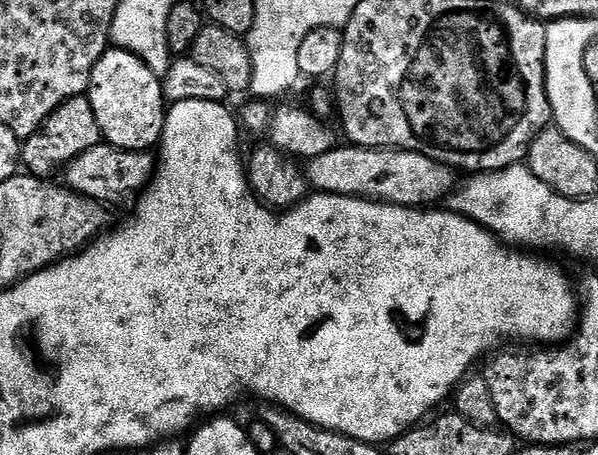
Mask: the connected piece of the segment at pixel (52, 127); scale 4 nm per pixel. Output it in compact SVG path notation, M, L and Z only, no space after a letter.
M90 96L74 97L63 104L59 110L43 124L42 129L26 138L21 145L21 161L26 172L44 179L52 176L54 169L62 170L76 161L82 153L97 147L103 141L103 132L97 115L91 106Z

